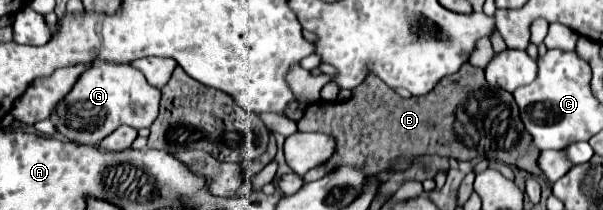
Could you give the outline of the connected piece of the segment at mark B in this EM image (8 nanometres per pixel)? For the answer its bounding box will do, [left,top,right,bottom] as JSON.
[297,62,549,184]

